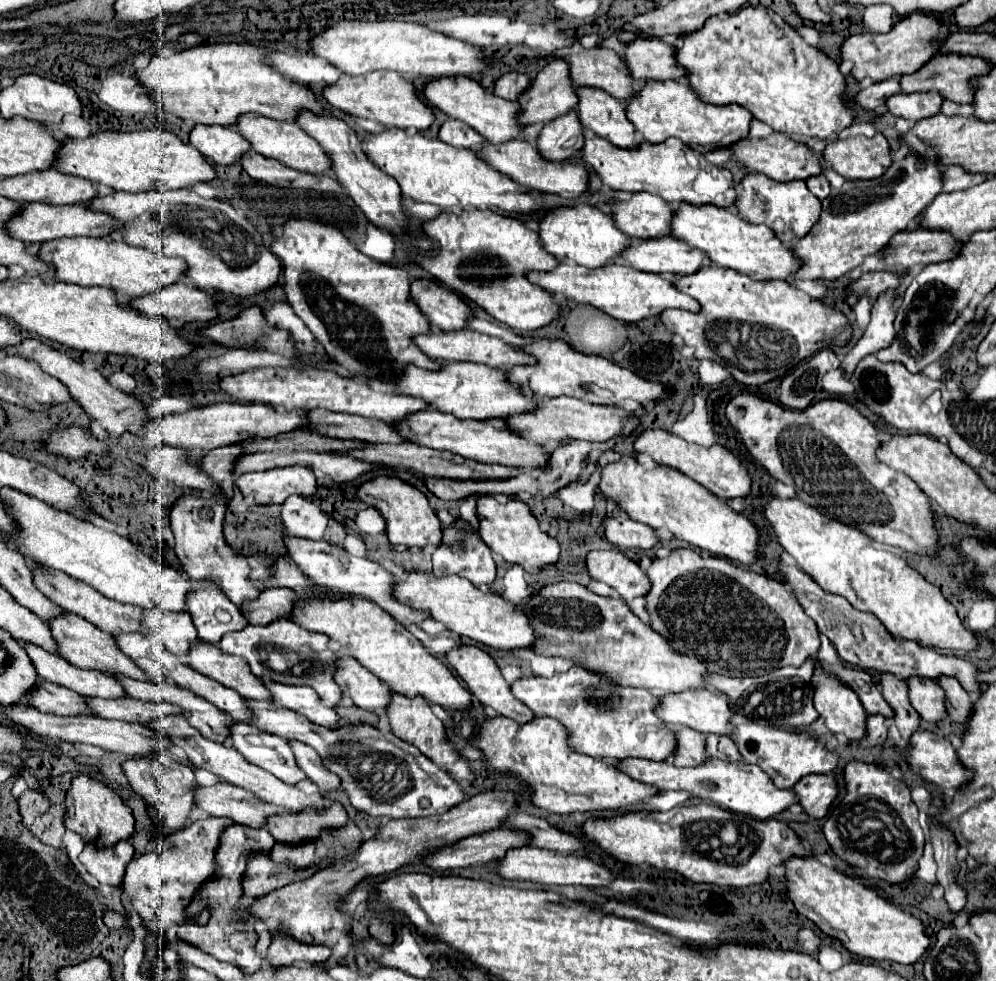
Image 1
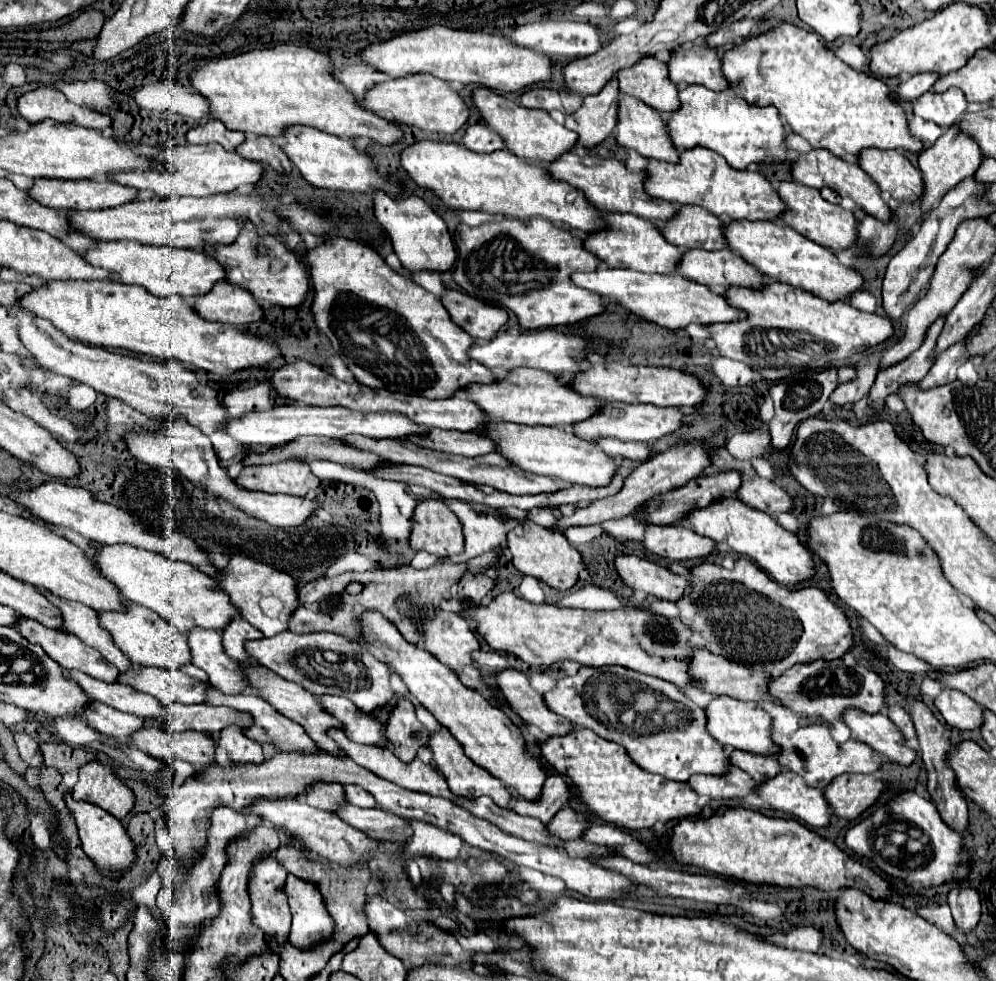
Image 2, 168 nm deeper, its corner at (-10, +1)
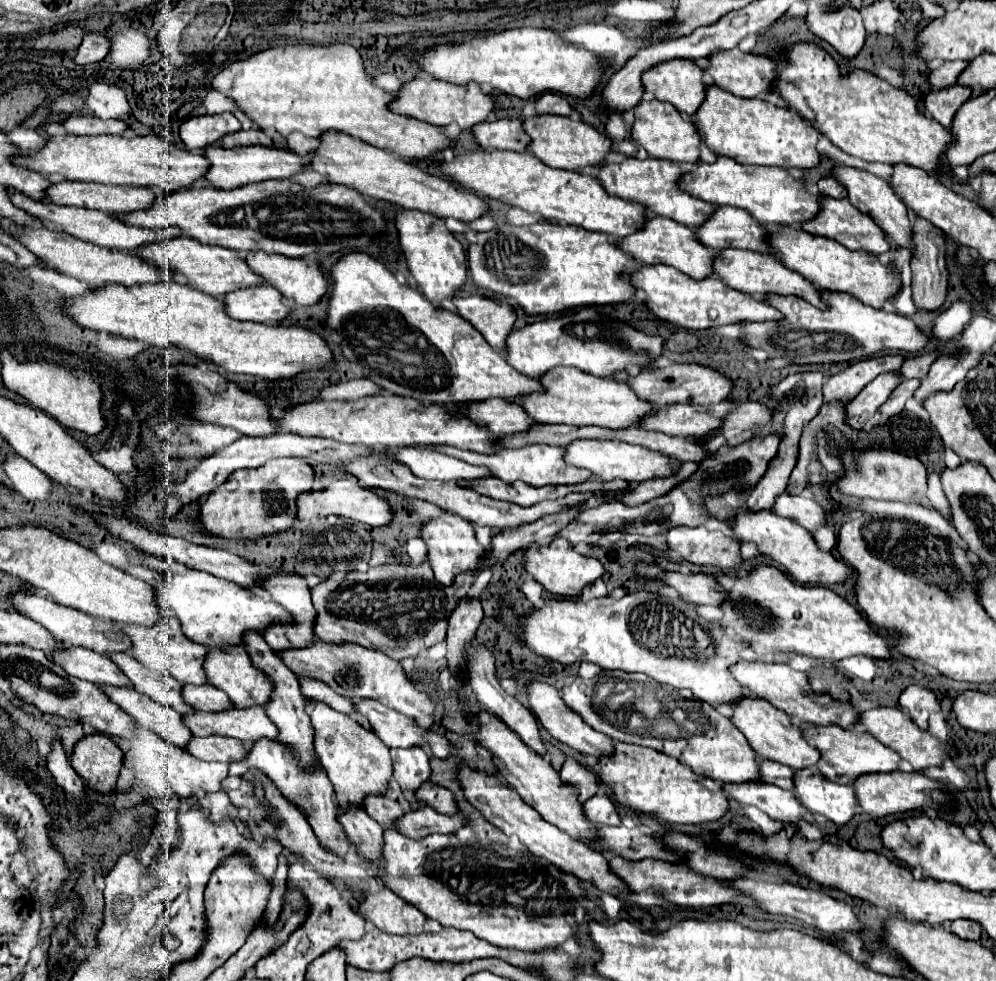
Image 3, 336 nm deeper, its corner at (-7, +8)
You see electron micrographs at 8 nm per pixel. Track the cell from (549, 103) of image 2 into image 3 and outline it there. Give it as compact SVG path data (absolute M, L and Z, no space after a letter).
M546 92L546 94L542 94L542 96L536 98L536 112L538 114L568 116L572 112L572 108L570 108L570 104L562 96L558 96L554 92Z

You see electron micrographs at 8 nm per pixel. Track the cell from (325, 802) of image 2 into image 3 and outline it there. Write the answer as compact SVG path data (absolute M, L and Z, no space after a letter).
M348 804L348 808L338 808L338 820L344 832L358 844L358 852L364 858L378 862L384 828L354 804Z

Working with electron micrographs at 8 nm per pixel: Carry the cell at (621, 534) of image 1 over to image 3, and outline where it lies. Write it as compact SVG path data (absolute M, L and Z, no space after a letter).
M706 526L696 528L670 528L666 532L668 548L698 566L716 566L718 570L734 570L740 566L740 542L726 530L708 530Z

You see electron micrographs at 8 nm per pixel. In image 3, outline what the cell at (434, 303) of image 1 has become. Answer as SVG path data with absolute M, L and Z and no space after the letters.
M454 296L452 302L458 314L466 318L492 348L504 350L504 340L514 328L516 320L514 308L510 304L494 302L484 296Z

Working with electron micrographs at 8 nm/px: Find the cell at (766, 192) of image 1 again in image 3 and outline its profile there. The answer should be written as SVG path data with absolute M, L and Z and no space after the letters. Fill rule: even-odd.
M830 176L822 178L818 182L818 190L822 194L826 194L826 196L820 196L820 212L812 220L804 222L802 230L816 234L816 236L832 238L832 240L840 242L842 246L846 246L848 250L864 250L864 252L872 252L872 254L882 254L882 252L890 250L890 242L888 242L884 230L868 214L862 214L858 208L854 208L846 200L846 190L834 178L830 178ZM836 198L844 198L844 200L836 200Z

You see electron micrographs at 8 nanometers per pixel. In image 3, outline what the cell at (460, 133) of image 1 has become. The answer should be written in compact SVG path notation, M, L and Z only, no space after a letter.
M494 120L494 122L480 122L472 126L472 134L476 144L482 150L514 150L524 152L528 144L528 136L522 130L522 120Z

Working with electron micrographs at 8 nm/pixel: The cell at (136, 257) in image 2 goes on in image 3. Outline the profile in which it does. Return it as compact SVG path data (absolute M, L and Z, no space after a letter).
M184 236L176 240L168 240L164 244L150 244L148 248L136 248L136 252L132 254L140 256L142 260L148 260L148 264L156 264L156 268L168 268L176 272L176 278L184 282L186 286L202 290L204 294L210 294L216 298L224 296L226 292L238 290L238 288L260 284L260 278L246 266L244 256L240 252L234 252L222 246L200 244L198 240L184 238Z

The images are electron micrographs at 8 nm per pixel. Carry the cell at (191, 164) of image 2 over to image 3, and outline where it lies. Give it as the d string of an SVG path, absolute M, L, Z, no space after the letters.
M212 144L204 148L204 156L208 156L210 168L208 168L208 176L204 176L202 182L212 188L238 188L244 184L272 180L272 178L290 178L310 162L308 156L300 158L292 152L280 148L266 148L266 146L246 146L246 148L240 146L240 148L226 150L220 144Z

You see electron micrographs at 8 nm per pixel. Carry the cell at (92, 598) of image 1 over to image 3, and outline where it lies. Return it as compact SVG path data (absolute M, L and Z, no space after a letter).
M170 614L164 616L164 620L160 624L154 624L154 628L142 628L140 624L116 624L112 622L116 628L120 628L130 640L132 640L132 656L152 668L154 672L160 674L170 674L176 680L180 680L182 684L204 684L206 682L206 674L202 670L202 660L204 660L204 646L196 644L194 640L190 640L188 636L182 634L180 630L180 622Z

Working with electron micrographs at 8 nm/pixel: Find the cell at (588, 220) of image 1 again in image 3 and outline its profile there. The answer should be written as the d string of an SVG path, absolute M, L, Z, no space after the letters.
M660 216L646 218L646 222L642 224L642 228L638 232L634 232L618 242L618 248L622 252L628 252L640 264L668 264L696 280L702 280L702 278L714 274L712 260L716 258L716 252L702 246L688 226L678 224L670 218L660 218Z

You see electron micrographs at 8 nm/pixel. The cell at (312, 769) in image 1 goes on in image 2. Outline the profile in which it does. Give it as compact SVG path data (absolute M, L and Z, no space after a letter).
M345 785L345 795L347 795L347 801L351 805L355 805L355 807L369 807L369 809L377 809L379 807L375 797L371 793L367 793L359 785Z

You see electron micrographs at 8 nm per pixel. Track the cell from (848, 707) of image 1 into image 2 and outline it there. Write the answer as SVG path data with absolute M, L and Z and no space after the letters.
M847 711L843 721L851 727L853 737L873 747L899 765L911 765L917 757L915 749L905 749L905 737L897 725L881 713L869 715L863 711Z

